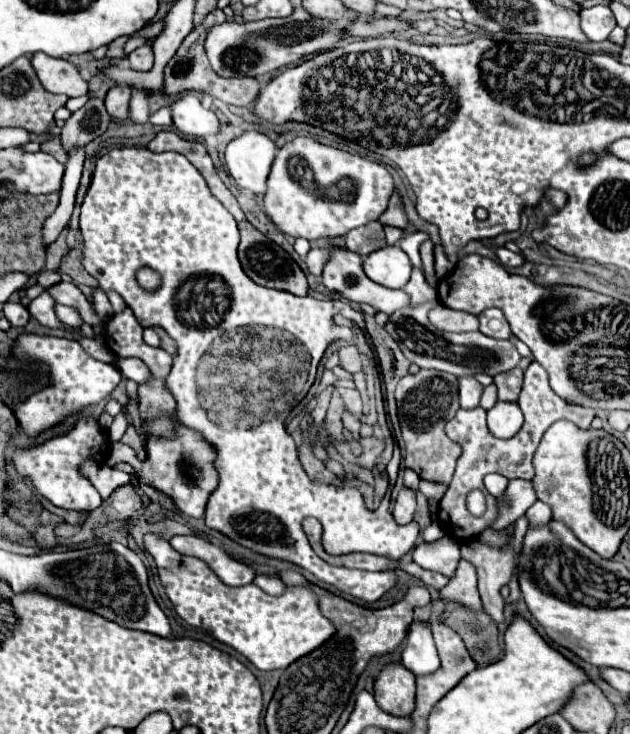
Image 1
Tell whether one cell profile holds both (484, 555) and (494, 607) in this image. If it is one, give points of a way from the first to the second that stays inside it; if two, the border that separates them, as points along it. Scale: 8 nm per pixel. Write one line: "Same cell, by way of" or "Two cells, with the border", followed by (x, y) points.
Same cell, by way of (491, 581)

